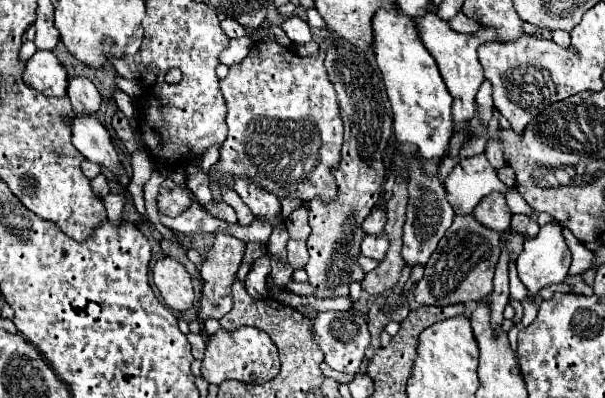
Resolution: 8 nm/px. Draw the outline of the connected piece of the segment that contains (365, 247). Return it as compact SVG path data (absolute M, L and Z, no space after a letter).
M380 235L380 237L364 237L362 241L362 247L360 247L360 253L364 257L370 257L370 259L376 259L376 261L382 261L384 255L388 251L388 237L386 235Z

